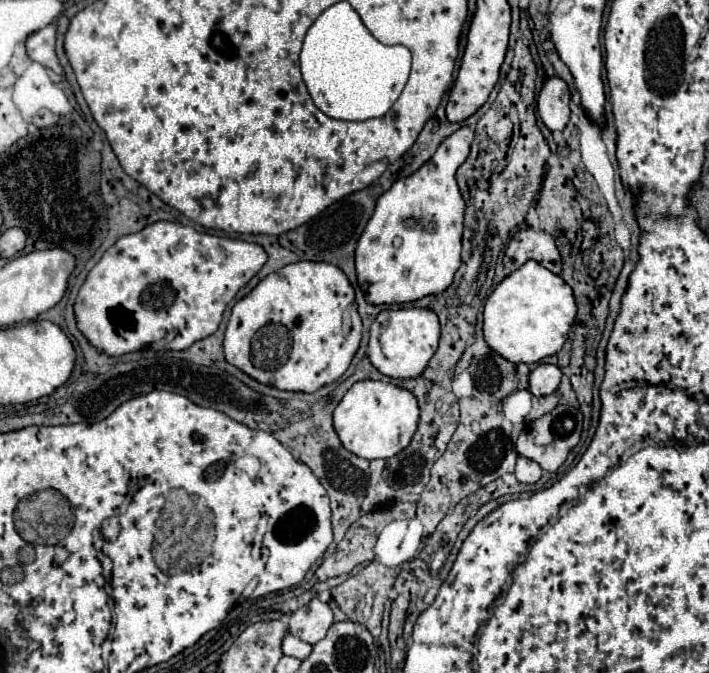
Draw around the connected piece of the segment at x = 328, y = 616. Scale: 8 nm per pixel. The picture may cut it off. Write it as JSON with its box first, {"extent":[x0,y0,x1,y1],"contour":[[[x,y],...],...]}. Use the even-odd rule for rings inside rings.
{"extent":[289,598,333,644],"contour":[[[313,598],[309,604],[299,608],[289,618],[289,632],[303,642],[317,644],[325,638],[329,626],[333,624],[333,612],[329,604],[321,602],[319,598]]]}

